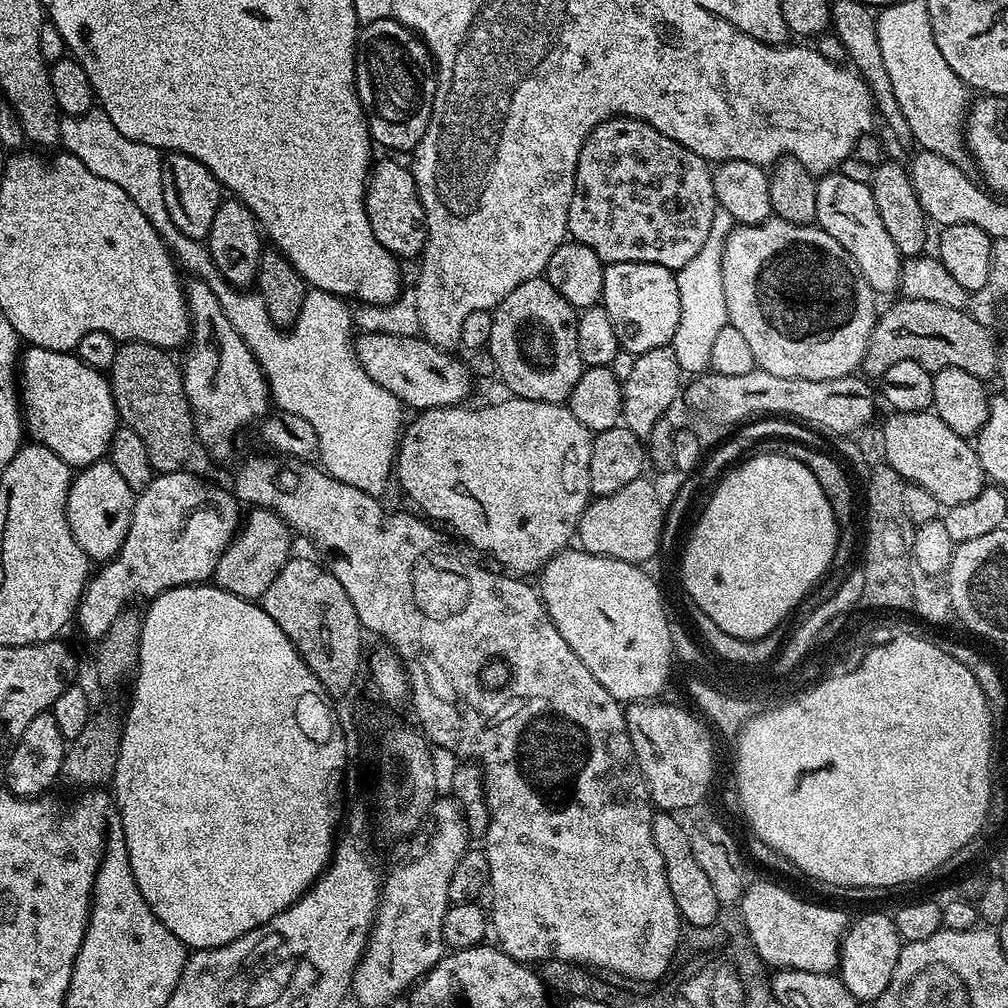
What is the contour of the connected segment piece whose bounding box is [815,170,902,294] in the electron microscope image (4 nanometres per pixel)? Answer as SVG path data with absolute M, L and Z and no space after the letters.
M833 170L817 179L818 204L815 223L826 234L830 234L830 238L834 238L838 246L845 248L850 258L854 258L873 293L895 293L900 287L902 263L898 246L894 246L890 234L886 234L886 226L882 226L882 217L878 214L878 206L874 206L871 187L865 181L863 184L852 176L843 176L842 173L843 171Z

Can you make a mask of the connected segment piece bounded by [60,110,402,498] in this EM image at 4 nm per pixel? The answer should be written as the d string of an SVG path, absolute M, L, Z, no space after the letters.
M93 110L81 116L64 116L60 122L60 144L63 151L69 152L90 174L98 174L98 178L106 178L106 182L114 182L114 186L122 186L126 194L146 214L146 218L154 226L154 230L163 238L168 251L173 255L177 265L185 273L195 279L206 282L210 290L218 298L222 306L222 314L226 314L230 326L238 330L242 342L246 342L248 349L260 364L264 377L268 380L270 400L279 411L298 414L298 418L306 418L310 426L314 426L314 434L318 434L318 460L325 472L338 482L346 482L346 486L354 486L366 494L377 498L383 497L384 487L394 476L396 449L402 435L402 420L400 411L402 405L390 390L378 386L356 357L354 347L354 331L352 332L352 316L348 313L345 297L335 296L317 288L311 289L307 298L302 302L302 310L298 318L285 330L275 324L266 310L264 297L256 290L234 288L225 282L218 266L214 266L214 258L210 258L210 250L204 240L195 240L174 225L174 218L170 218L170 210L166 210L166 198L162 198L162 152L159 148L151 148L142 142L134 142L126 138L126 134L118 131L118 126L110 122L110 118L103 110Z

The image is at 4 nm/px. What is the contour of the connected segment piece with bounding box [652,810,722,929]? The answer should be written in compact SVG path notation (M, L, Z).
M663 810L657 811L652 817L652 833L654 846L658 846L658 854L662 854L662 862L666 866L666 882L670 882L670 894L674 894L674 904L679 912L679 919L689 929L711 928L722 912L722 905L718 902L718 894L714 894L714 886L710 878L698 866L698 858L694 858L692 837L689 829L679 824L673 813Z

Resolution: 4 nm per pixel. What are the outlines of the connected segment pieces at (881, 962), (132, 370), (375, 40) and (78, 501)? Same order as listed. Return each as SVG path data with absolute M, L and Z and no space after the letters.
M864 912L849 923L840 942L838 975L846 990L854 994L857 1002L879 1001L880 995L890 986L894 966L898 966L898 954L902 941L896 929L895 919L884 912Z
M133 340L117 347L110 369L117 417L123 427L134 430L134 434L142 438L156 474L181 471L192 456L192 447L198 444L192 407L184 389L184 374L177 357L175 360L172 356L175 355L171 351Z
M395 18L379 20L359 29L356 37L356 89L373 141L379 147L381 144L389 148L392 154L408 154L416 149L432 113L436 93L436 65L427 44L412 29L399 24Z
M107 459L99 460L89 468L81 468L73 475L68 495L68 521L78 546L82 546L89 561L107 562L120 553L130 526L133 503L130 486L126 486L122 474L118 474Z

